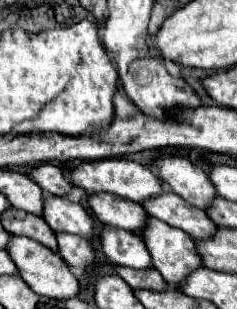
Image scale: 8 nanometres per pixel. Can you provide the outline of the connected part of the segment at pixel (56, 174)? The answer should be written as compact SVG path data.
M50 163L36 165L28 175L38 183L38 187L42 187L42 191L52 195L66 195L68 189L72 189L72 183L62 175L62 171Z

